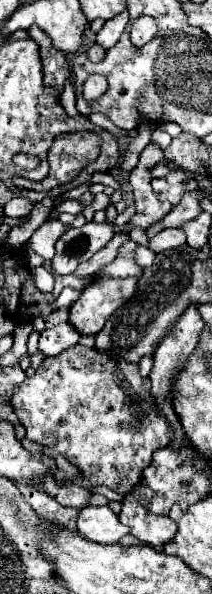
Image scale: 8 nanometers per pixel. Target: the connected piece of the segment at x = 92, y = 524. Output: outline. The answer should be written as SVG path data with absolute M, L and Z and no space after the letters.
M86 506L78 512L78 532L96 544L114 544L130 534L130 528L120 524L118 516L108 506Z

